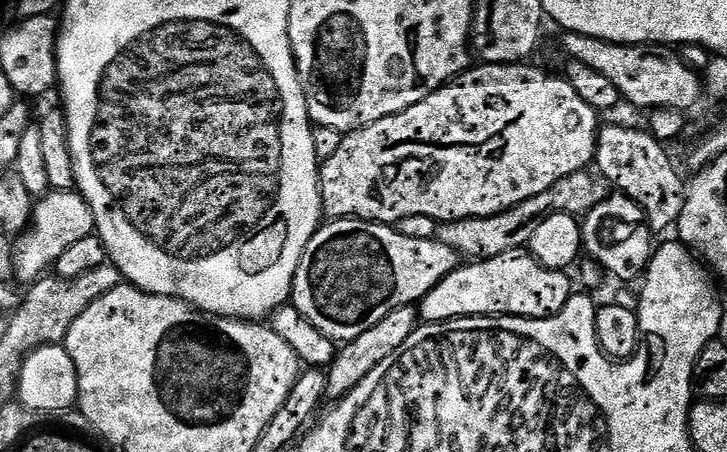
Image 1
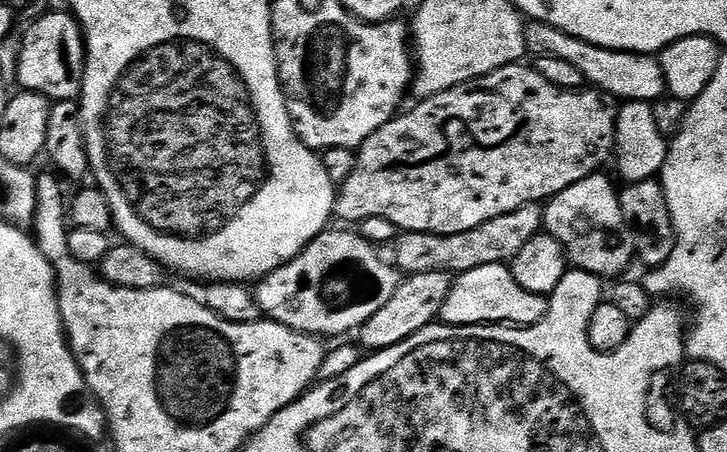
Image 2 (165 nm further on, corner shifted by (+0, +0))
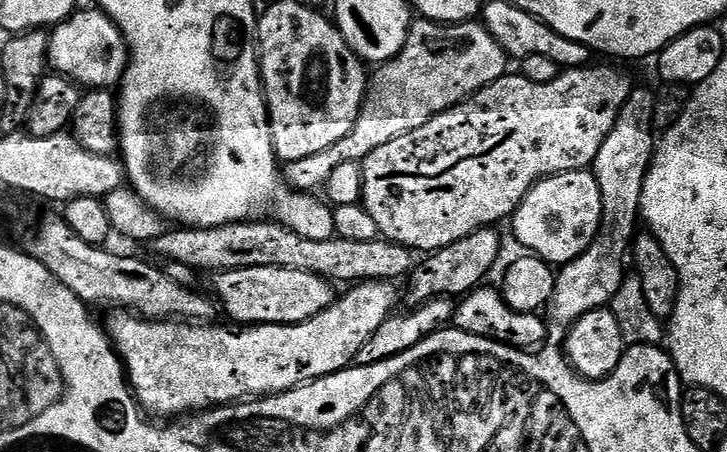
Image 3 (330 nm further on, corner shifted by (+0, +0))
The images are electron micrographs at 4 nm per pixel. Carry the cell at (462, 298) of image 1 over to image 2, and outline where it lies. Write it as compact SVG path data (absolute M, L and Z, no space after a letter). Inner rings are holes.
M495 264L478 266L478 270L459 273L452 281L450 294L446 294L446 302L442 302L439 319L453 326L461 324L527 326L538 323L546 313L548 302L545 297L522 290L508 264Z

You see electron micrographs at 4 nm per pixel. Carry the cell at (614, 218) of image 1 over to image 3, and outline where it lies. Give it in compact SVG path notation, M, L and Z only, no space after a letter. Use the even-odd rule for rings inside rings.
M591 171L560 172L557 176L546 176L536 181L534 187L526 194L523 202L516 207L510 217L512 232L525 253L542 258L547 264L563 266L578 258L596 241L602 222L602 194L598 182Z

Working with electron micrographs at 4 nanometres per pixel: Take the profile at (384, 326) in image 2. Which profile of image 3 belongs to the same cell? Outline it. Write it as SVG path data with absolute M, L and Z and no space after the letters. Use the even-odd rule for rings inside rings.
M495 227L480 228L450 246L427 253L407 277L409 305L428 304L441 298L463 298L481 287L500 260L500 236Z

